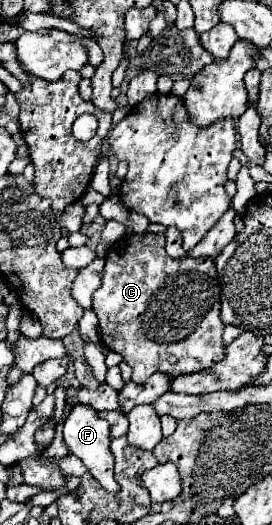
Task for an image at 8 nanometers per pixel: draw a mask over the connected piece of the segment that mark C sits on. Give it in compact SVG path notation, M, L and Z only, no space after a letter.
M126 234L106 252L102 286L92 296L92 310L100 322L102 344L122 354L132 368L132 382L144 384L152 374L164 372L170 376L192 374L210 368L224 358L220 320L220 284L214 262L210 258L170 258L164 250L164 234Z

